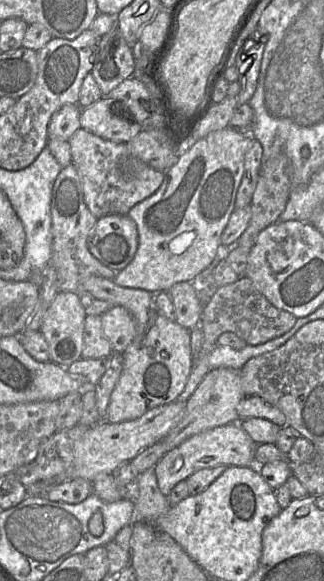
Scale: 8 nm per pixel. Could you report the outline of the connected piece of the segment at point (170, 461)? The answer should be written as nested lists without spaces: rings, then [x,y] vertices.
[[[239,423],[226,424],[195,434],[168,451],[154,466],[159,490],[168,497],[178,482],[186,480],[203,468],[213,468],[218,465],[255,468],[257,445]]]

